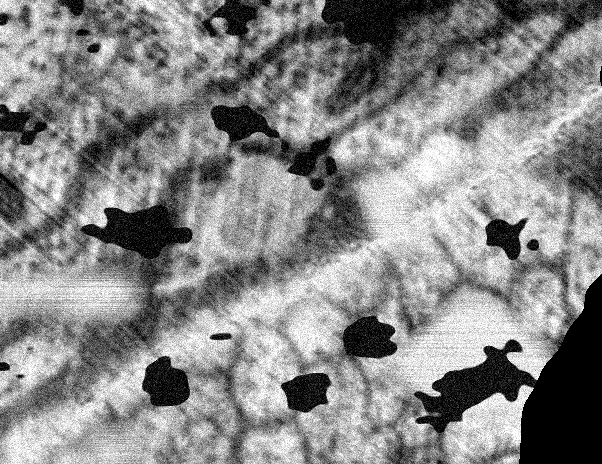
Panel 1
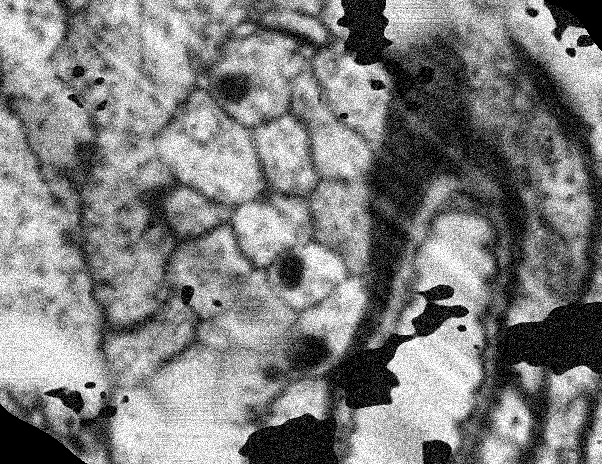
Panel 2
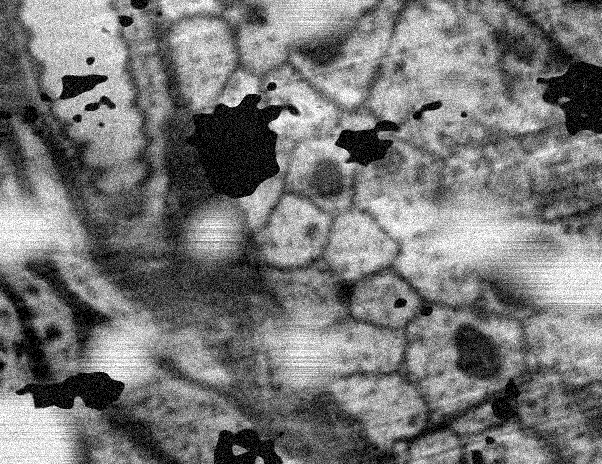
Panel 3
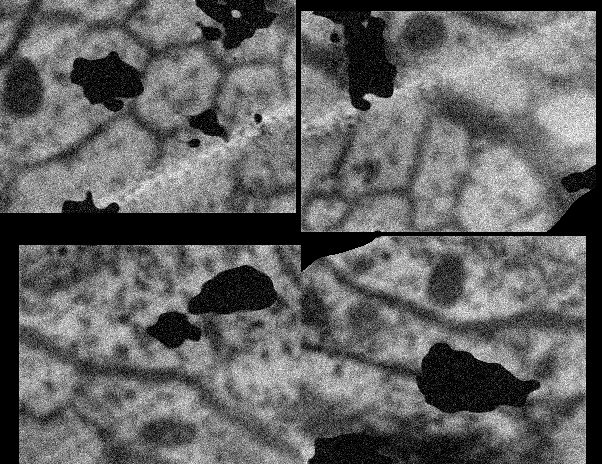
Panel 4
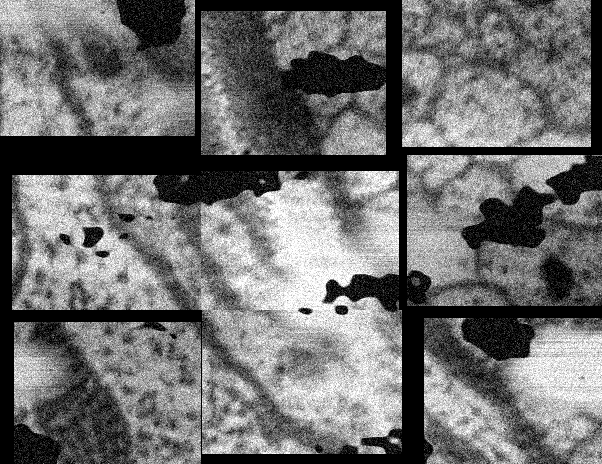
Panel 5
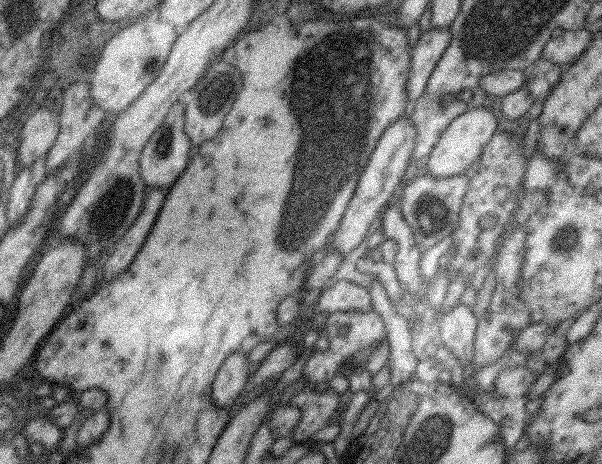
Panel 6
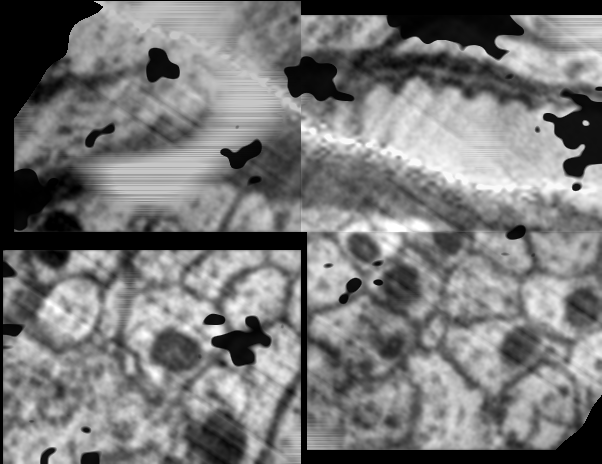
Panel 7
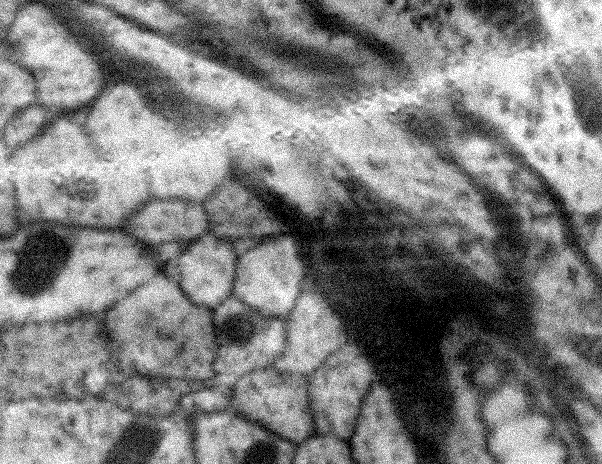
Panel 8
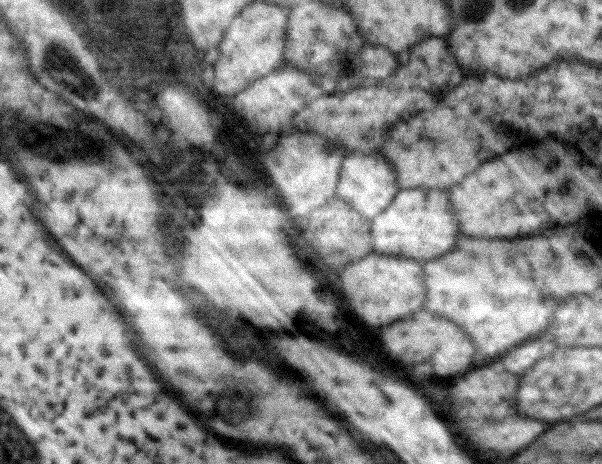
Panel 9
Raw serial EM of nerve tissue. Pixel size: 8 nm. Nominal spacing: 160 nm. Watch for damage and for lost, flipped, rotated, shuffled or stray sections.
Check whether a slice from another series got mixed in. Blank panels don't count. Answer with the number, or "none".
6

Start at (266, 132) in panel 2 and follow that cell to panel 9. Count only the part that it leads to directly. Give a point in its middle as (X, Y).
(419, 225)

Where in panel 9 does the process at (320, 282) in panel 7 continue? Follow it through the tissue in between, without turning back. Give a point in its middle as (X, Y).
(367, 183)

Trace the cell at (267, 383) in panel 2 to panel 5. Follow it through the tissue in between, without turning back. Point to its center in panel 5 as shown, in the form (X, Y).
(380, 25)

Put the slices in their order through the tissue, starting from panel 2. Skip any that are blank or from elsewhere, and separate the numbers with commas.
2, 7, 3, 8, 5, 9, 1, 4

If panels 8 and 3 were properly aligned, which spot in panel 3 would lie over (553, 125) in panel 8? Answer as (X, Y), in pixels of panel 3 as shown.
(0, 336)

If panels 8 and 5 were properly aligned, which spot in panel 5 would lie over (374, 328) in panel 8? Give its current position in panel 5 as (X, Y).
(253, 90)

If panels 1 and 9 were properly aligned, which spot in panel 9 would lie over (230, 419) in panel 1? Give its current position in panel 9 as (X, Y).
(480, 242)

